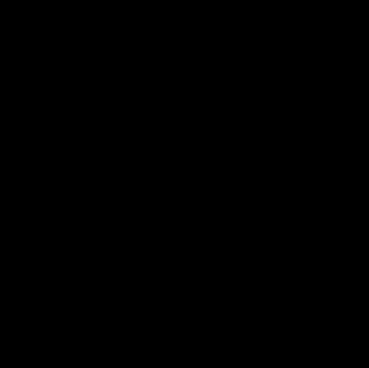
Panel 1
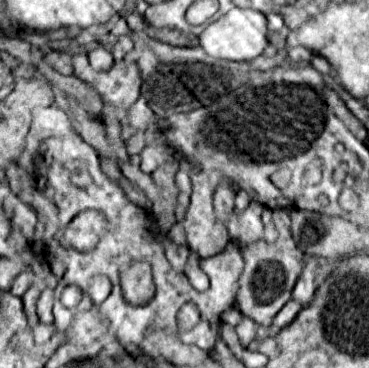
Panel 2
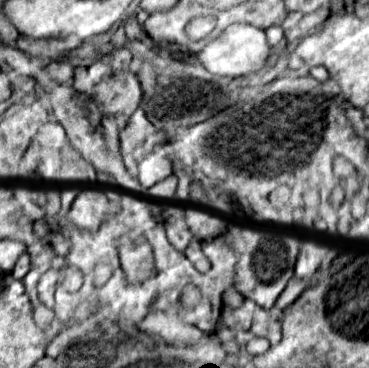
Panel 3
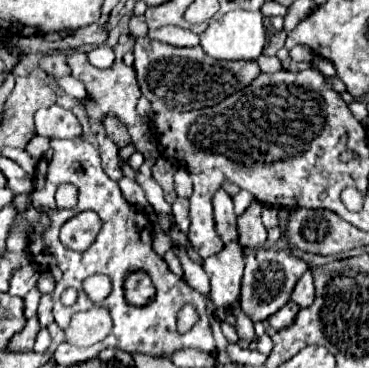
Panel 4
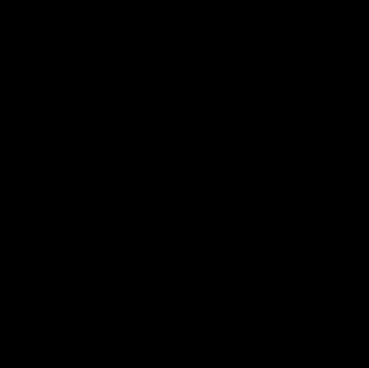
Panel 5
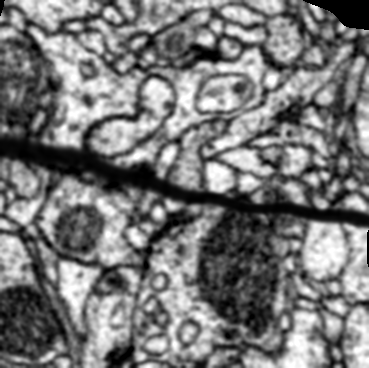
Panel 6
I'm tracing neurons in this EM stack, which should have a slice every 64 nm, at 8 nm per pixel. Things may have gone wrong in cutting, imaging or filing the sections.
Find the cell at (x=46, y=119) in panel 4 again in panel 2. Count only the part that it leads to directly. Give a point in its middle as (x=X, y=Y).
(x=47, y=121)

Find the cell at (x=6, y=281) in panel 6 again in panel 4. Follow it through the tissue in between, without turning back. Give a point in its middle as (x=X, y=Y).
(x=357, y=313)

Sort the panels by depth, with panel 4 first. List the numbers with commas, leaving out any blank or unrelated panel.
4, 2, 3, 6

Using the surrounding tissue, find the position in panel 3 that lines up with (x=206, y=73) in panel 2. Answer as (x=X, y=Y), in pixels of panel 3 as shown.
(x=205, y=89)

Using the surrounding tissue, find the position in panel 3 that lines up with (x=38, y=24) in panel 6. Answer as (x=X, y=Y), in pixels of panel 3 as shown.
(x=44, y=342)

